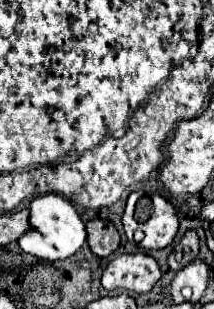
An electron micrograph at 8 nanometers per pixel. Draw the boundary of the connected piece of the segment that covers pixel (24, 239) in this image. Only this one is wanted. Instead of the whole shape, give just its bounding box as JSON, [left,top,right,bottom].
[19,194,87,262]

